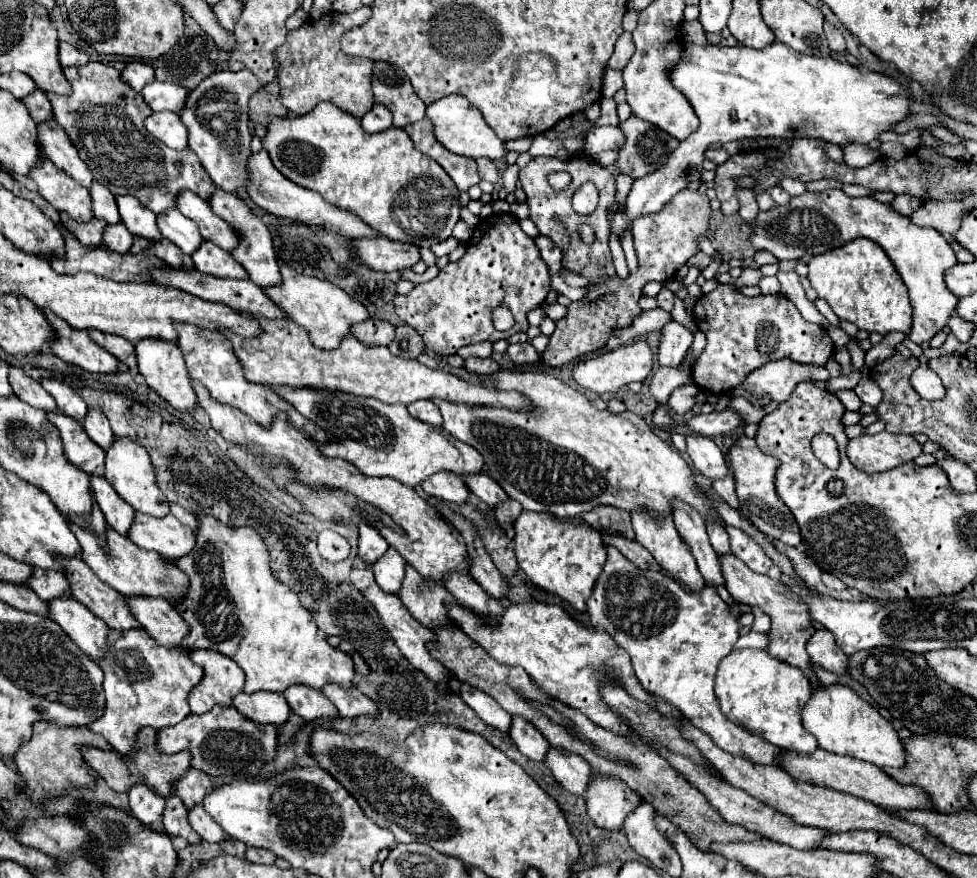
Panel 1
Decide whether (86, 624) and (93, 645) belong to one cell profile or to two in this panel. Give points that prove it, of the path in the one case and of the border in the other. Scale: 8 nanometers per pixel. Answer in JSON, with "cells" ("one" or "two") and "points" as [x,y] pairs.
{"cells":"one","points":[[92,645]]}

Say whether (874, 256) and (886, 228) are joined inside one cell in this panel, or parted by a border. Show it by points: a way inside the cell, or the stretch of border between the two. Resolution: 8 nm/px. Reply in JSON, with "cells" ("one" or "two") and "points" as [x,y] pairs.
{"cells":"two","points":[[836,248],[860,237],[877,242],[895,265],[904,283]]}

